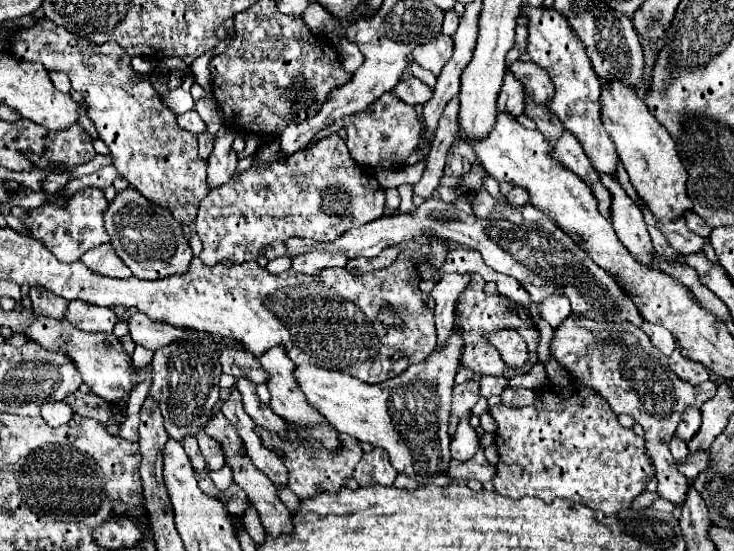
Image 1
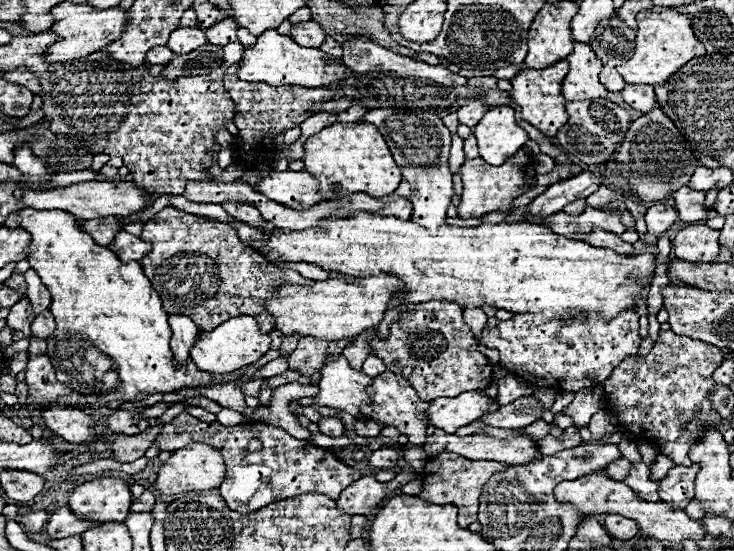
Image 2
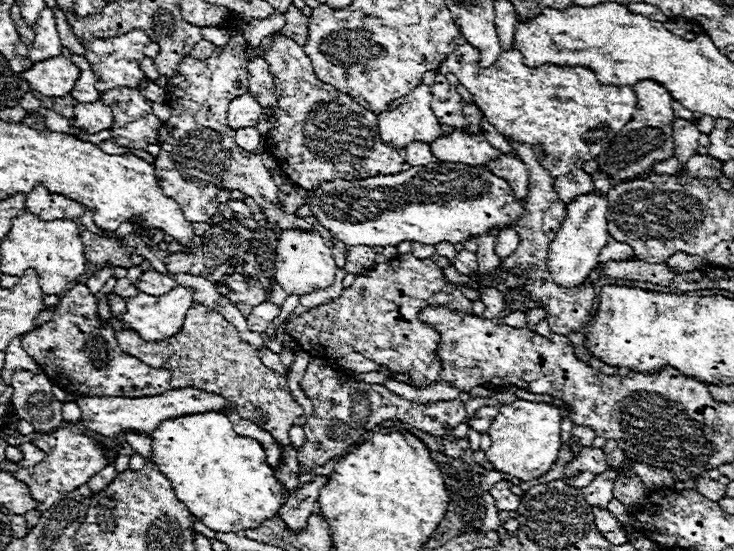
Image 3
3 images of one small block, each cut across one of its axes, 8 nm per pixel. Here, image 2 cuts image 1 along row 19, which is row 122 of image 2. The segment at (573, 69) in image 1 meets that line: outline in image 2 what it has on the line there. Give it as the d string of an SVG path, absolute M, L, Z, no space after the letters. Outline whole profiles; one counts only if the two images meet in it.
M560 60L554 62L548 68L526 68L522 66L522 70L510 80L512 82L512 90L510 90L510 98L520 106L522 110L522 120L536 126L540 132L544 132L548 138L554 136L560 126L568 120L568 114L564 110L564 96L560 94L560 82L564 80L564 74L568 74L568 62Z

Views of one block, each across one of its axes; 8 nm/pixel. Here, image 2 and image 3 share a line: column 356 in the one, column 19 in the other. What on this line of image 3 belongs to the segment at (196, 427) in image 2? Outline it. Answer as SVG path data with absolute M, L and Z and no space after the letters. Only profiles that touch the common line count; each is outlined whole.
M76 424L62 426L52 434L40 434L40 436L32 434L30 438L40 450L46 452L46 460L36 466L30 466L30 468L20 468L18 472L14 472L14 476L32 490L32 496L40 502L40 512L50 508L52 504L60 502L60 498L64 498L74 488L86 484L92 476L96 476L110 462L102 454L102 450L104 450L102 444L84 436L84 432Z

